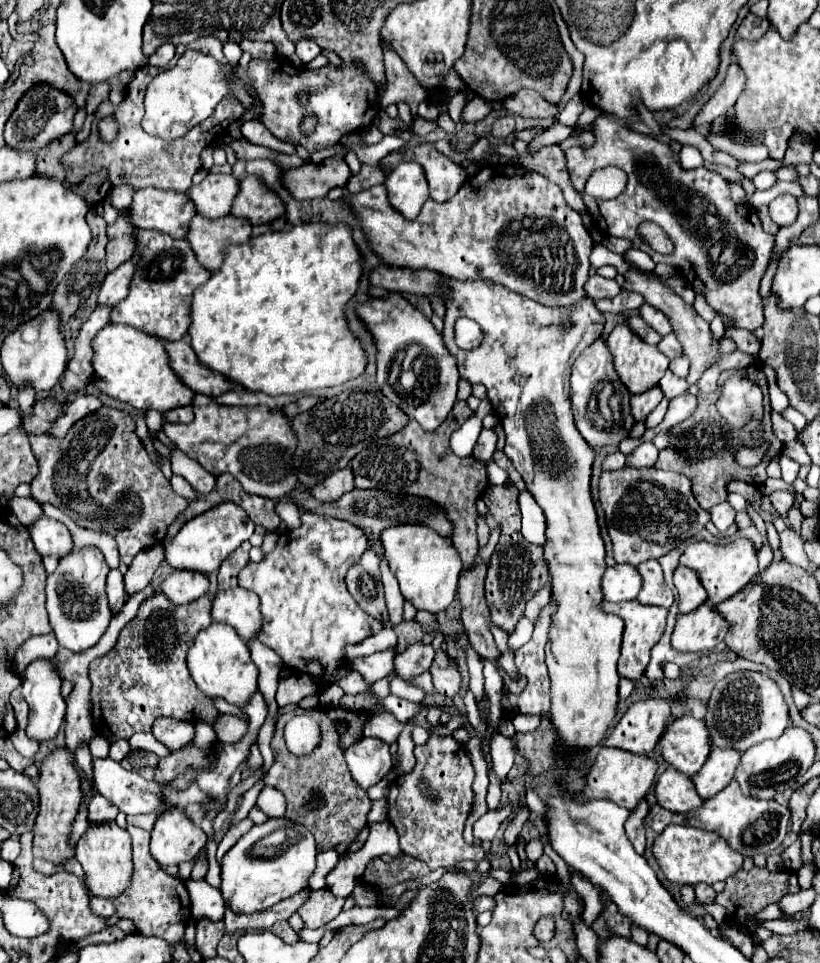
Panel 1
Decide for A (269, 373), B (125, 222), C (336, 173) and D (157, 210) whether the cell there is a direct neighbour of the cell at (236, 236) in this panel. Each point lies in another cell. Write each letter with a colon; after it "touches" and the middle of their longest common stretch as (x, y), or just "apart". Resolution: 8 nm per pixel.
A: touches (225, 250)
B: apart
C: apart
D: touches (189, 225)

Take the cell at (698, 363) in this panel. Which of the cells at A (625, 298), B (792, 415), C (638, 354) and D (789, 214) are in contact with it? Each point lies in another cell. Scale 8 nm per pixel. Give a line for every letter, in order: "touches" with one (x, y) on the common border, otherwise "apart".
A: touches (636, 292)
B: apart
C: apart
D: apart

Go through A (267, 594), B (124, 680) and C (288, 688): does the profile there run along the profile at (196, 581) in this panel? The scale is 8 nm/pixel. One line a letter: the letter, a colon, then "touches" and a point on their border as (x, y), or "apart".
A: apart
B: touches (180, 603)
C: apart

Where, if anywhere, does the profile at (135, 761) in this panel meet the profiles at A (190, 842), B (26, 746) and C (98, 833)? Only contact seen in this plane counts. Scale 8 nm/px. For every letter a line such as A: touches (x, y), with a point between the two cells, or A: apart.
A: apart
B: apart
C: apart

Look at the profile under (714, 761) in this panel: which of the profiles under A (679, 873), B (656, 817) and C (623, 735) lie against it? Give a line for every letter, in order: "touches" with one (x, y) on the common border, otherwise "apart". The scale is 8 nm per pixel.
A: apart
B: touches (719, 791)
C: apart

